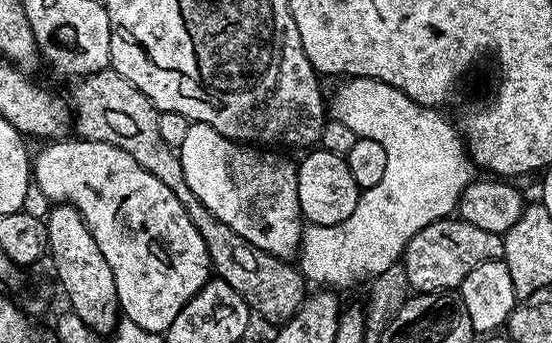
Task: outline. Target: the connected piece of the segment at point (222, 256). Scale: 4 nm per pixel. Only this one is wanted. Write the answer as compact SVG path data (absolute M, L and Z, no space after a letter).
M105 69L92 75L83 76L80 83L72 91L70 107L74 112L74 131L81 139L102 141L110 145L118 145L118 149L126 149L142 169L154 173L180 204L186 209L190 221L194 221L194 229L202 233L202 241L206 241L206 251L212 262L215 278L226 281L242 301L246 301L249 312L269 319L275 325L283 325L298 313L298 309L306 298L306 280L297 264L287 259L280 259L272 253L263 252L258 246L252 245L244 237L240 237L234 229L220 221L191 192L186 183L178 151L166 143L161 134L159 117L155 105L140 92L137 87L130 85L126 77L118 72Z

